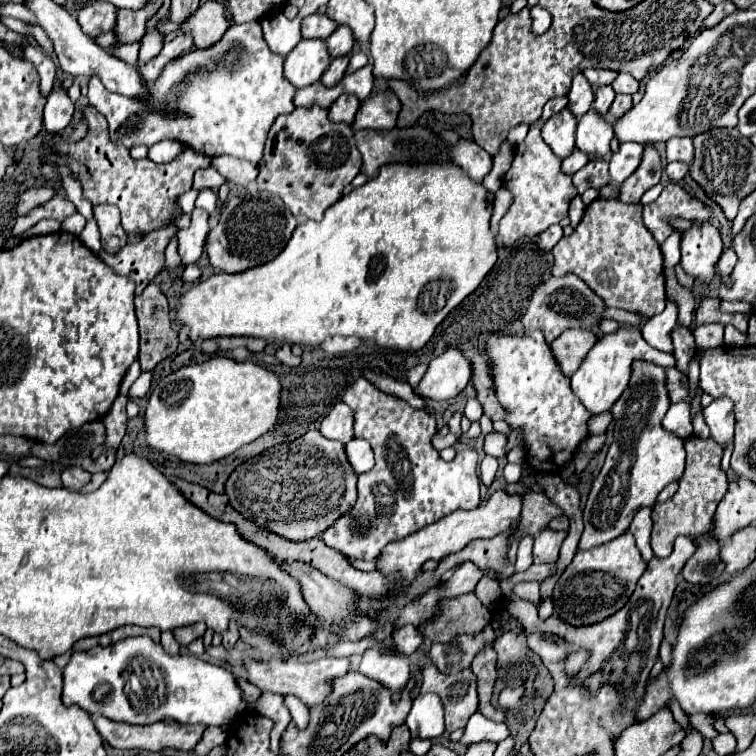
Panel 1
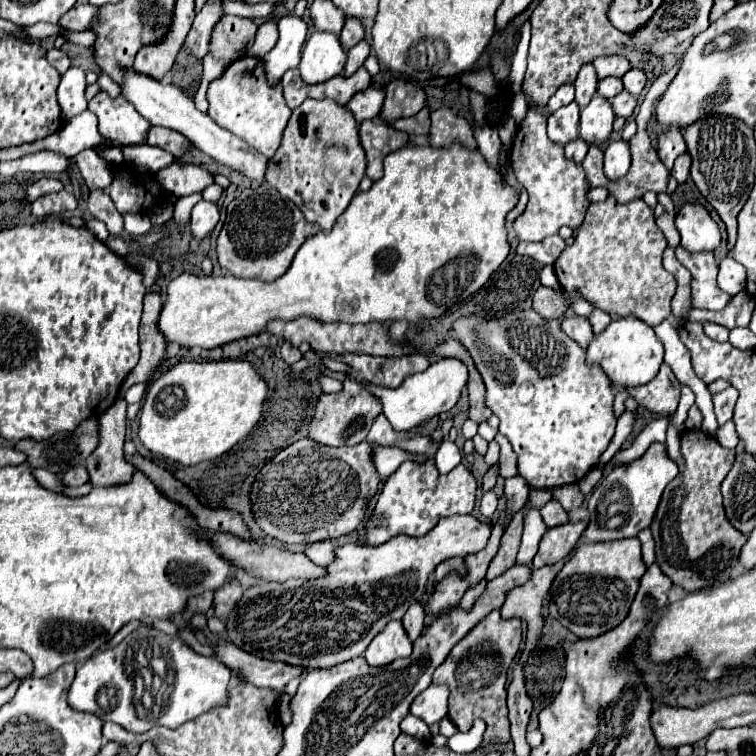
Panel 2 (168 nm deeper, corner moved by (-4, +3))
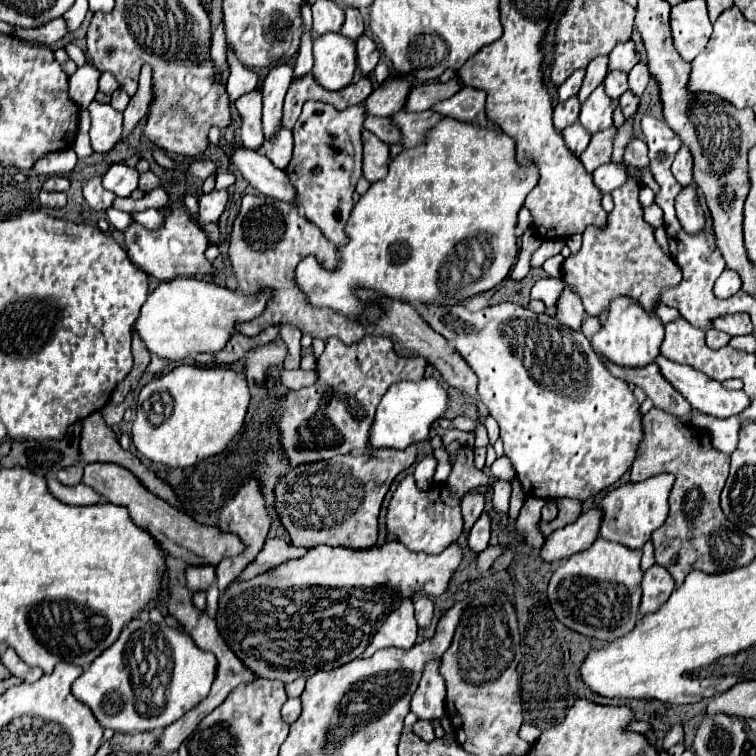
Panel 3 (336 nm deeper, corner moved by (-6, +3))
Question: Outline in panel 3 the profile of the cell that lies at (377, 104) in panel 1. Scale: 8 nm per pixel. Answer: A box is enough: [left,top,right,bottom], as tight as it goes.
[406,77,460,111]

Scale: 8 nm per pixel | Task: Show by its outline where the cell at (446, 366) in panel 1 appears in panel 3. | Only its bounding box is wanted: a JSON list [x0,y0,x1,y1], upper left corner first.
[370,377,448,449]

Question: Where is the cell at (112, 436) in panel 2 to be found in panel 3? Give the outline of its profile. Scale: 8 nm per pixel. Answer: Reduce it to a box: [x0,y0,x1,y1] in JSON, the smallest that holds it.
[82,463,242,565]

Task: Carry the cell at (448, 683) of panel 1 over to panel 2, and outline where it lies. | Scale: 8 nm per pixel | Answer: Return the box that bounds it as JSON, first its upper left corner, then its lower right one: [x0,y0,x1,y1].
[434,611,522,743]

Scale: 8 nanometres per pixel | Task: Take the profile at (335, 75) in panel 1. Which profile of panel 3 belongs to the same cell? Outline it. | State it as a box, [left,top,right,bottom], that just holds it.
[356,35,380,75]

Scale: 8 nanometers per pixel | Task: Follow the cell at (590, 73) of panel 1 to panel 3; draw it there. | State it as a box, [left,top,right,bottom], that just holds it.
[610,41,640,71]

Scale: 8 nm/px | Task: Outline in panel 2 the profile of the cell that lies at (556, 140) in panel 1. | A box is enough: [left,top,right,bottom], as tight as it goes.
[548,101,580,145]

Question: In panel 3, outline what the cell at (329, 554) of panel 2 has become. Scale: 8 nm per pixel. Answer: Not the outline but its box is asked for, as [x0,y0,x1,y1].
[238,539,308,579]

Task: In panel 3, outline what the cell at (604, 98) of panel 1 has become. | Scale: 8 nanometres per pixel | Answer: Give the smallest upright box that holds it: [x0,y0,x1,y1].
[604,71,628,99]

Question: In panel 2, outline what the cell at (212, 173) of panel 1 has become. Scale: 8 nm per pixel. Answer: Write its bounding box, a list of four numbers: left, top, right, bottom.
[156,163,214,197]

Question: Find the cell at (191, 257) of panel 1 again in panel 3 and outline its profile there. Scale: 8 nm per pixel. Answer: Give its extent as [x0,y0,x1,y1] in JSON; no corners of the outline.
[200,189,228,223]

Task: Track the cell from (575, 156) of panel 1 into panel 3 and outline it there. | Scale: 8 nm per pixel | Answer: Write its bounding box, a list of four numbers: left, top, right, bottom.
[562,123,590,157]

